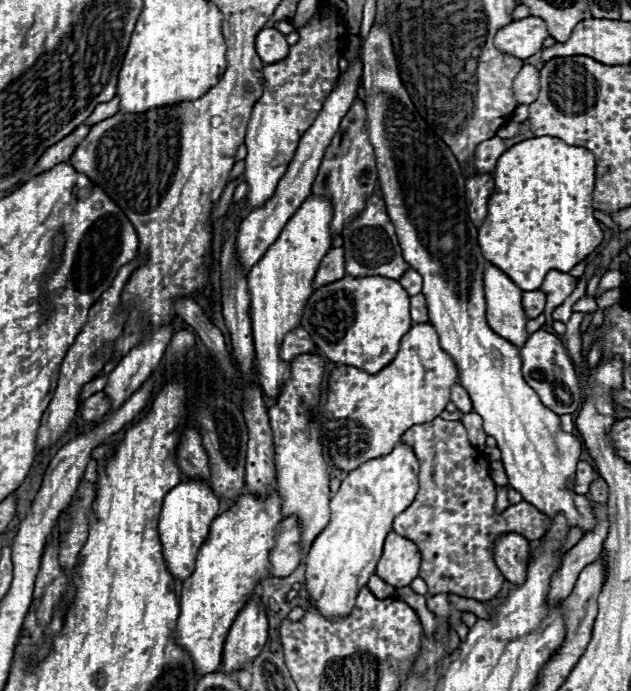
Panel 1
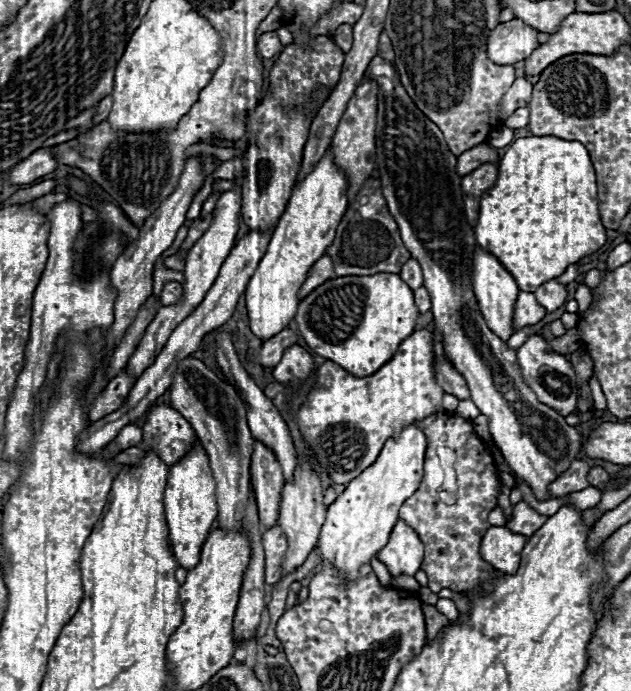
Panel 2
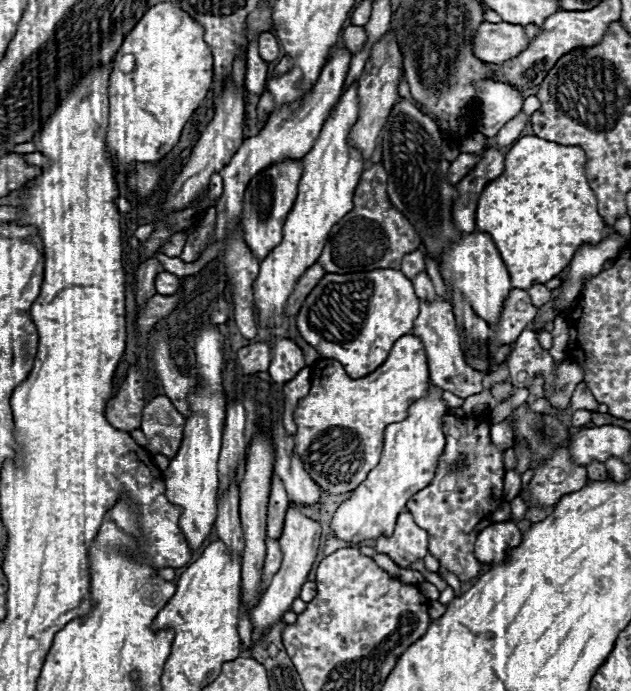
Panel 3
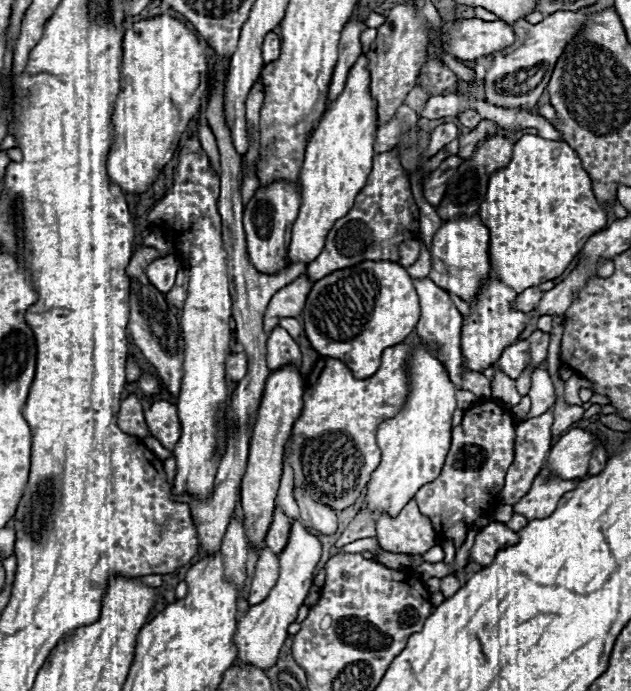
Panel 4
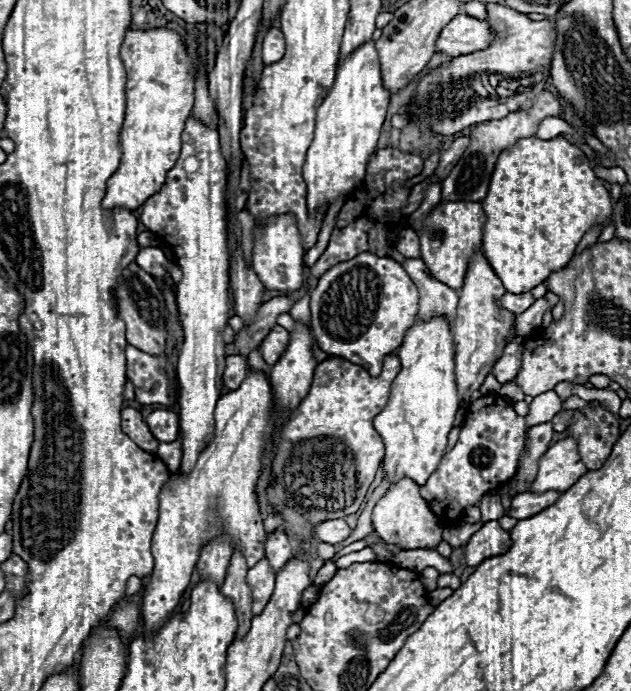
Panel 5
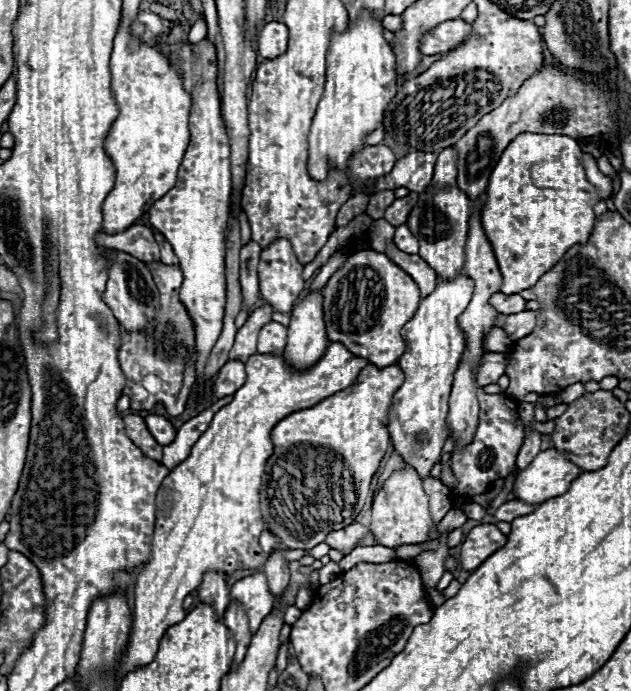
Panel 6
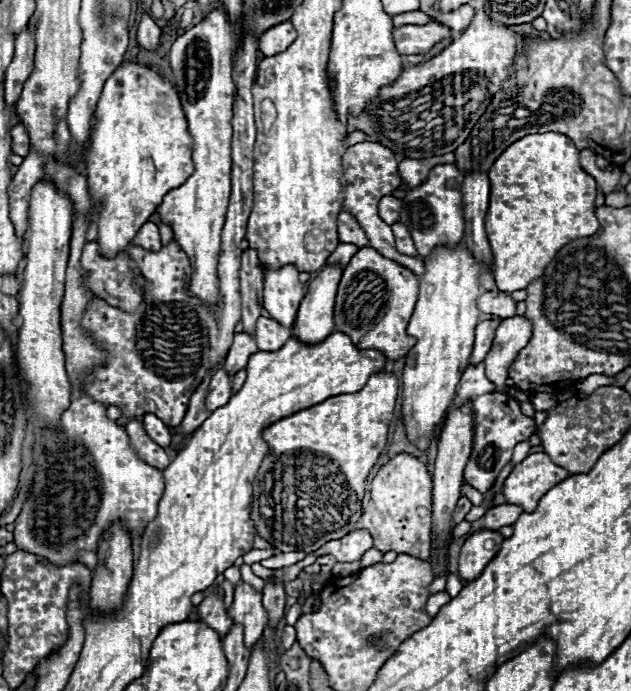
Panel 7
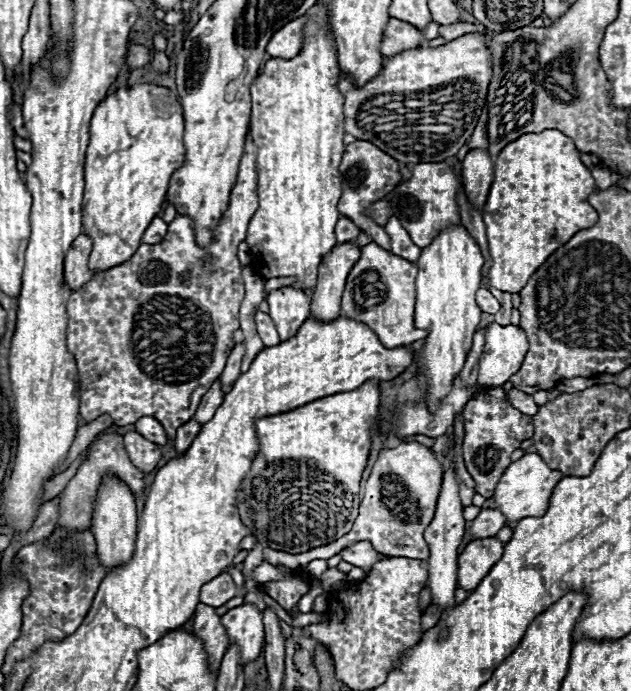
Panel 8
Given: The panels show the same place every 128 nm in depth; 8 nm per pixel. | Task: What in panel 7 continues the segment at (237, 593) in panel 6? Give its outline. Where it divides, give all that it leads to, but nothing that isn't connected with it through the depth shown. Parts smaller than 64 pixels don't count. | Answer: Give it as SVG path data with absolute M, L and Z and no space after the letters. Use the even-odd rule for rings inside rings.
M238 582L238 586L234 588L230 616L236 624L244 626L244 644L252 648L252 644L256 644L268 624L268 612L262 604L262 592L246 582Z

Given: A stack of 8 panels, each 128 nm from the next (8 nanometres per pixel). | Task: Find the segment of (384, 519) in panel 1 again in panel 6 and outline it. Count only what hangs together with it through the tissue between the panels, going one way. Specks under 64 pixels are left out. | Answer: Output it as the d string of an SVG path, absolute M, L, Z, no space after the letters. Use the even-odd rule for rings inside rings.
M460 274L456 280L440 280L436 290L422 298L416 314L402 328L406 342L404 354L398 358L398 366L404 370L406 380L394 392L388 408L388 434L396 454L412 466L420 478L426 478L432 466L440 460L444 442L448 438L448 396L454 382L454 372L464 352L464 334L456 324L456 318L468 306L472 298L472 280Z

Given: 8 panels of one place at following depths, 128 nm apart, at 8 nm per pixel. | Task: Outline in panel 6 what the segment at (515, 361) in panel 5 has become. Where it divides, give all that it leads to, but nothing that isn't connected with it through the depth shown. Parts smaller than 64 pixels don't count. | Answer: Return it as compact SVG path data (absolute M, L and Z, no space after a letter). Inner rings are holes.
M502 352L484 354L480 360L478 378L476 378L478 386L488 386L498 382L498 378L506 374L506 366L508 366L508 354L502 354Z

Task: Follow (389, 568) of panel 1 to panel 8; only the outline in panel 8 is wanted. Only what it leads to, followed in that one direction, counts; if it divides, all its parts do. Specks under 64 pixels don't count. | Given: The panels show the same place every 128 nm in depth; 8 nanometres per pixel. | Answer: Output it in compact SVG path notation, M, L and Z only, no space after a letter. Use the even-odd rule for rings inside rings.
M402 442L396 448L382 450L374 470L366 482L364 496L360 502L360 514L352 526L352 530L342 536L340 540L326 544L324 548L314 548L302 554L288 554L278 552L272 548L264 548L264 560L270 564L282 564L288 568L306 568L312 560L328 560L330 556L336 556L336 552L344 550L348 544L368 540L372 542L374 550L384 556L404 556L412 560L428 560L428 544L424 542L424 530L430 524L438 492L442 484L442 464L436 458L436 454L418 444L418 442ZM396 502L396 504L392 504Z

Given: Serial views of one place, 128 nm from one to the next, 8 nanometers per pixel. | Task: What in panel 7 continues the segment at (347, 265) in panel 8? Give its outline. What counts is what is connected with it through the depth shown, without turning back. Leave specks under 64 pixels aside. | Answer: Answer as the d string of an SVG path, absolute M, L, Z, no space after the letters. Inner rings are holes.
M324 266L310 282L306 296L300 302L292 334L304 344L320 344L334 332L332 304L336 298L336 284L340 282L340 266Z

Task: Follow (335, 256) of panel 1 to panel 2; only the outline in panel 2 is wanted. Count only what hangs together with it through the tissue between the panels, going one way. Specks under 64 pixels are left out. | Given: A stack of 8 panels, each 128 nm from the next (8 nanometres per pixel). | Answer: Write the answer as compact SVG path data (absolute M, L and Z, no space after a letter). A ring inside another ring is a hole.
M322 256L322 258L312 266L312 270L310 270L310 274L308 274L308 278L306 278L306 282L304 282L302 288L300 288L298 298L302 300L304 296L308 296L308 292L312 292L314 288L318 288L320 284L324 284L324 282L330 280L330 278L336 278L332 258L330 258L330 256Z

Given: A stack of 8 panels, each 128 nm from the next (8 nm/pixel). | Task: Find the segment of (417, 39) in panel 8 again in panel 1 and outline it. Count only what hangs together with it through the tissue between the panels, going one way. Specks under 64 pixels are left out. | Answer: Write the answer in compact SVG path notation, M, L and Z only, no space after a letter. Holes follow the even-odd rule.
M536 16L516 20L496 34L496 48L516 58L530 58L542 50L542 42L548 38L546 22Z

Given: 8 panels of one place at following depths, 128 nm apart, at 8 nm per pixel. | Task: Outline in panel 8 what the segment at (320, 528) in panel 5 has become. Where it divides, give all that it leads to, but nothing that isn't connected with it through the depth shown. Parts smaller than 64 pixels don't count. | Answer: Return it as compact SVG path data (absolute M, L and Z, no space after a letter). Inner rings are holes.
M368 540L356 542L346 546L342 552L338 552L338 556L342 556L344 562L350 562L352 566L360 566L360 568L372 568L382 556L372 548L372 544Z

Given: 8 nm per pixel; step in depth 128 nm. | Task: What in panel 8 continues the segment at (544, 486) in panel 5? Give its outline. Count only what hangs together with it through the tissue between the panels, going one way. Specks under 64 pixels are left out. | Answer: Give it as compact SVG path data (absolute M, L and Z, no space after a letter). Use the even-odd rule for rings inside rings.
M524 454L520 460L512 462L506 468L506 472L502 474L502 478L496 486L496 492L494 492L494 498L498 504L496 508L508 518L510 526L514 526L518 520L522 520L526 516L544 516L550 494L562 478L564 478L564 474L560 470L548 468L548 464L538 454Z

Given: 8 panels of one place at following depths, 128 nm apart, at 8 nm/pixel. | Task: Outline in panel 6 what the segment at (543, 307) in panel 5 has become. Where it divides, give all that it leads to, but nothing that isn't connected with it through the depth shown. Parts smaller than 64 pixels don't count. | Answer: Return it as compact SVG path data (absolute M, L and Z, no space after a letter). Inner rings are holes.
M524 310L524 312L518 312L516 316L508 316L504 330L516 342L516 340L528 336L534 330L534 326L536 326L536 312Z

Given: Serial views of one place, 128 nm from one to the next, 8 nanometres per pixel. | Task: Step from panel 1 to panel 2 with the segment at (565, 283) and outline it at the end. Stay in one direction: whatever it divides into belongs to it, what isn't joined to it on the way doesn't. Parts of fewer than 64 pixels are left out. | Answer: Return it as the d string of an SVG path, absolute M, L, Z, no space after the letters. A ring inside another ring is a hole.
M556 278L544 282L542 286L536 288L536 298L538 302L548 310L552 308L552 312L556 308L560 308L564 302L566 302L566 296L568 296L568 290L566 290L566 284L560 284Z

